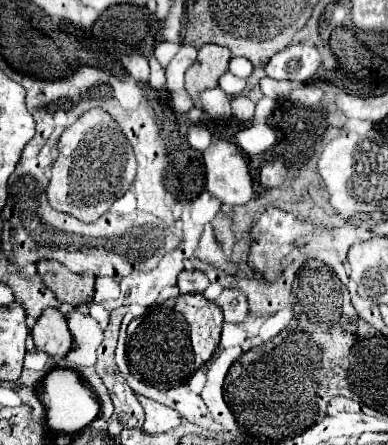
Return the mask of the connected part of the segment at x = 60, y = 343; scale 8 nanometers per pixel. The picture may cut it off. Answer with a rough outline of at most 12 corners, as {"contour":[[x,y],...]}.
{"contour":[[46,308],[32,338],[52,358],[70,352],[72,336],[64,314]]}

